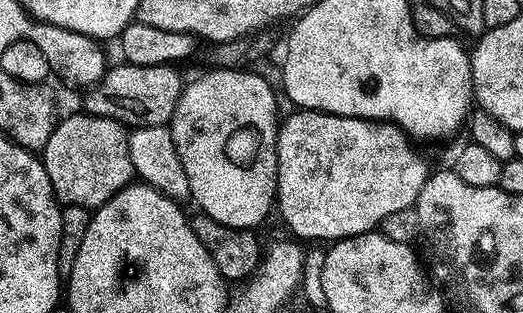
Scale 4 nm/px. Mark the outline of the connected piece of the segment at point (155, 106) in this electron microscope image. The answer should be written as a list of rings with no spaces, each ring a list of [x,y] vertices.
[[[119,63],[107,70],[98,84],[83,94],[83,112],[91,117],[114,119],[119,125],[141,129],[168,125],[178,107],[180,92],[185,82],[175,73],[172,65],[130,65]]]

